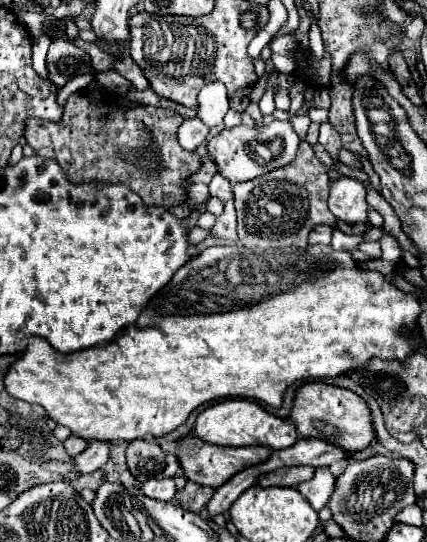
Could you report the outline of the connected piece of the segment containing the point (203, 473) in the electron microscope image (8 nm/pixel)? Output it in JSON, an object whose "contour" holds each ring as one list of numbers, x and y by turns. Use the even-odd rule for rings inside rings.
{"contour":[[186,436,186,438,180,438,180,446,178,446,178,462,182,466,182,472,184,472,184,478,186,480,192,480,200,486,212,486,212,488,218,488,222,486,228,478,232,478,232,474,248,468,248,466,254,466,254,464,260,464,264,462,264,458,268,458,272,450,268,448,262,448,262,446,246,446,246,448,220,448,216,444,208,444,204,440,200,440,198,436]]}

